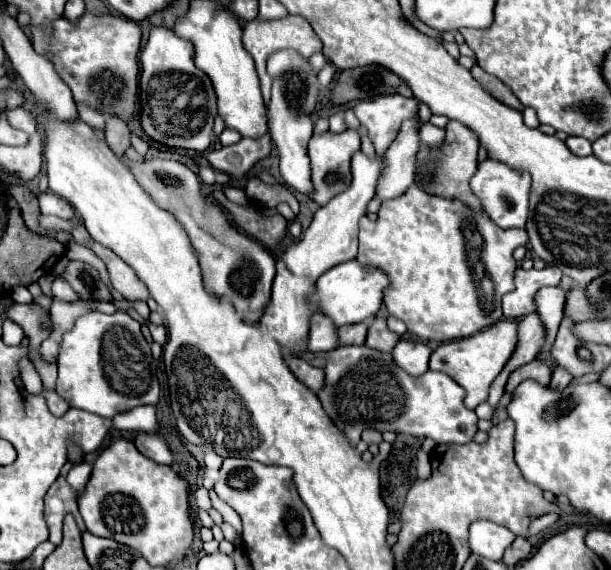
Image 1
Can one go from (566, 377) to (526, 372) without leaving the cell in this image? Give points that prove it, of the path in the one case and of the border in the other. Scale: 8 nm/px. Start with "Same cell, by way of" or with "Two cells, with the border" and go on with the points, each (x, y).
Two cells, with the border (549, 386), (554, 373), (555, 365)

